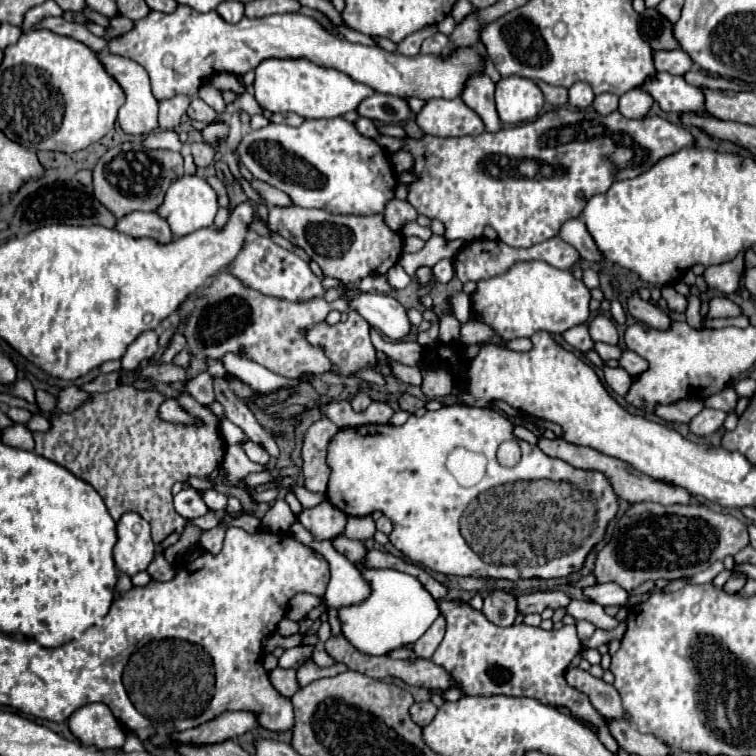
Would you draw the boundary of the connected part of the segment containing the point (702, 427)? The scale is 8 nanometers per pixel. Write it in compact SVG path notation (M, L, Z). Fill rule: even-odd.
M705 407L699 415L695 415L689 423L689 429L695 435L711 435L713 431L717 431L725 421L725 413L719 409L709 409Z

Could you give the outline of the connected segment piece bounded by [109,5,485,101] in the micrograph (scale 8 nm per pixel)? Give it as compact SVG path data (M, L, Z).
M179 5L177 11L171 13L171 15L151 11L145 19L135 23L133 31L125 33L119 39L111 39L109 49L113 53L129 57L129 59L133 59L133 61L137 61L139 65L145 67L145 71L149 73L149 79L151 79L153 95L159 101L175 97L179 93L193 97L197 93L197 89L205 83L205 79L209 79L211 75L217 75L217 73L223 73L223 71L225 73L235 73L235 75L245 75L249 69L255 69L263 59L271 59L271 57L277 57L277 59L309 59L315 65L343 71L355 83L365 83L365 85L373 87L379 93L389 93L389 95L397 95L397 97L415 95L417 99L423 99L423 101L429 101L433 97L441 97L441 99L461 97L467 81L485 71L485 61L477 53L475 47L457 47L447 57L421 55L421 53L413 55L413 57L405 57L401 53L389 53L389 51L385 51L385 49L381 49L377 45L361 45L361 43L349 43L347 39L339 39L337 35L327 31L317 19L305 17L301 13L269 15L269 17L261 17L261 19L243 17L239 23L233 25L233 23L223 21L217 15L217 11L197 13L197 11L191 11L191 7L183 7L183 5Z

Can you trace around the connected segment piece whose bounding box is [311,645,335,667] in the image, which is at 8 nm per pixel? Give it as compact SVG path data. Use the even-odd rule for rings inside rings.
M317 645L317 647L315 647L315 651L313 651L311 659L313 659L313 663L317 663L319 667L331 667L331 665L335 663L335 661L325 653L323 645Z

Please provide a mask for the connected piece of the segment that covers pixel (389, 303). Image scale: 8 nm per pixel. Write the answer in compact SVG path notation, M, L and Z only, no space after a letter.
M357 289L345 291L345 295L351 297L351 309L359 311L369 325L379 329L391 341L403 341L409 337L411 323L407 319L407 311L393 297L373 293L357 295Z

